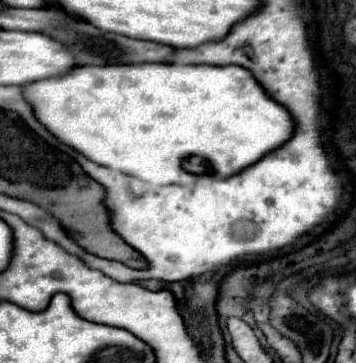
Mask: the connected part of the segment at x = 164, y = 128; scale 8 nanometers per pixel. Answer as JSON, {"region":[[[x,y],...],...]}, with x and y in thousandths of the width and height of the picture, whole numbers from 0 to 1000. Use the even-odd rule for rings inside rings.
{"region":[[[348,176],[348,182],[208,182],[208,198],[185,198],[185,209],[152,209],[152,220],[118,220],[118,226],[96,226],[96,231],[67,231],[62,242],[73,242],[73,264],[67,275],[90,292],[90,309],[101,320],[101,331],[146,369],[157,375],[169,391],[180,391],[185,402],[208,408],[213,419],[236,424],[247,441],[264,441],[270,452],[287,452],[298,463],[320,463],[337,474],[354,474],[365,485],[399,490],[416,507],[534,507],[551,501],[556,485],[534,479],[511,463],[511,446],[528,441],[534,430],[562,430],[579,441],[584,452],[584,485],[596,490],[640,490],[657,474],[674,474],[680,463],[725,446],[736,430],[747,430],[753,419],[775,413],[781,402],[792,402],[803,386],[815,386],[820,364],[826,364],[826,336],[815,331],[815,309],[787,292],[781,281],[770,281],[742,242],[730,242],[730,231],[719,226],[719,215],[691,198],[691,187],[680,182],[584,182],[584,176]]]}

